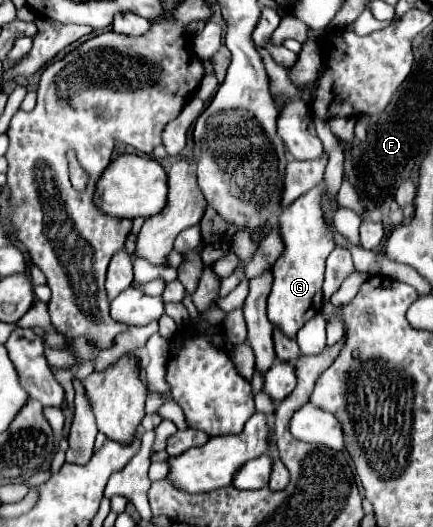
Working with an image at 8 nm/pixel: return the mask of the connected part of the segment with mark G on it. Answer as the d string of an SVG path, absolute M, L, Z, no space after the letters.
M315 187L301 195L295 203L285 207L279 215L279 231L285 243L285 253L273 265L273 287L267 299L267 317L273 325L283 329L285 335L295 337L295 333L321 311L323 305L323 271L325 259L335 249L335 241L327 229L321 211L321 187Z

